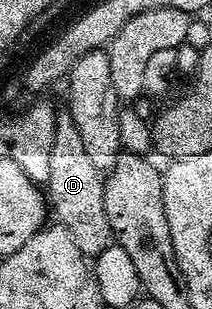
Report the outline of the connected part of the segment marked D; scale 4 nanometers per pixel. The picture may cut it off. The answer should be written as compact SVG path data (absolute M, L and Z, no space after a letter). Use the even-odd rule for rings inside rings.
M61 109L56 112L54 139L52 152L49 155L49 181L47 182L47 197L52 209L58 217L56 219L60 226L63 226L73 240L73 245L80 249L85 257L96 257L111 244L110 227L108 217L105 214L103 175L82 144L81 135L73 123L71 112Z

